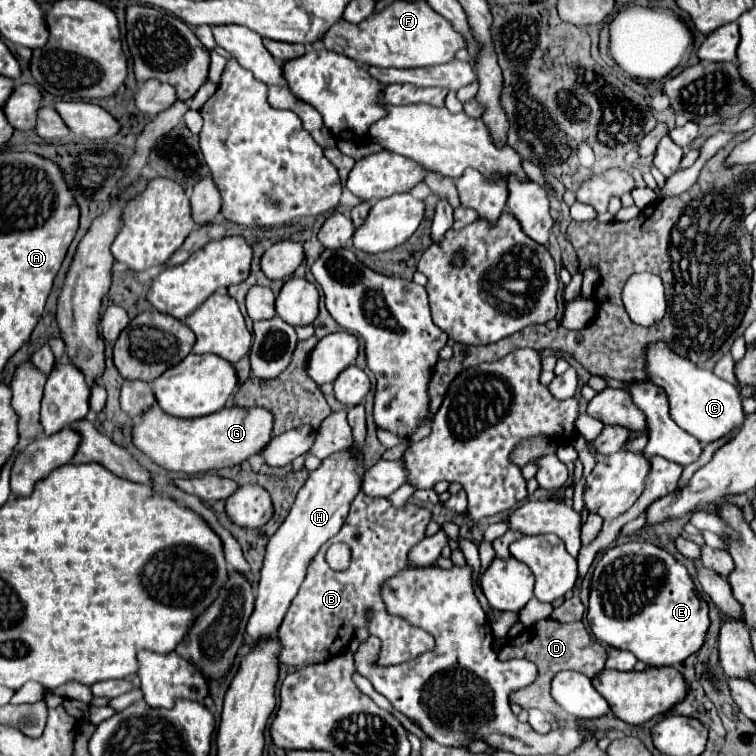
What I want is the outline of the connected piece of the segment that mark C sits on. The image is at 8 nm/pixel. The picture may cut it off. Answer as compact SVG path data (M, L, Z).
M653 343L649 347L647 375L651 383L657 383L661 389L665 389L669 397L673 421L681 429L685 429L689 435L697 437L703 445L709 445L713 441L727 437L745 419L745 411L743 411L741 395L737 387L719 379L713 371L701 369L693 365L689 359L673 353L665 343Z

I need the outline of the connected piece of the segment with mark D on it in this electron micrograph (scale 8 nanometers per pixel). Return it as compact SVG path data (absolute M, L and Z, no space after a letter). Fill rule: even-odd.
M541 619L537 621L533 627L527 627L523 629L517 637L511 637L505 647L499 651L499 659L501 661L507 661L507 659L527 659L531 663L537 665L539 669L539 675L537 679L523 687L523 689L517 689L509 695L509 699L517 705L521 705L523 709L539 709L543 713L551 713L551 715L557 715L559 713L559 705L555 701L551 701L551 679L559 673L559 671L565 671L565 669L571 669L571 671L579 671L587 677L595 677L599 671L605 669L605 659L607 659L607 653L605 653L605 647L591 639L591 635L587 633L585 625L581 621L575 621L575 623L559 623L555 619Z

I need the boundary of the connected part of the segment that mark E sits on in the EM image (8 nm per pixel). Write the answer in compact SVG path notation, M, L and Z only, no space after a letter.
M629 541L611 547L595 565L591 579L591 597L587 611L589 627L593 635L615 649L631 651L639 661L647 665L675 665L683 663L689 655L701 649L709 629L707 603L695 593L695 585L687 569L665 549L653 543Z

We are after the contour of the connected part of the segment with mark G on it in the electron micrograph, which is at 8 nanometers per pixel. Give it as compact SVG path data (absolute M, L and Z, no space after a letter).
M155 405L133 425L133 443L167 471L195 475L211 469L241 465L251 455L263 451L271 441L273 423L275 417L265 407L225 407L205 417L179 419L167 415L159 405Z

